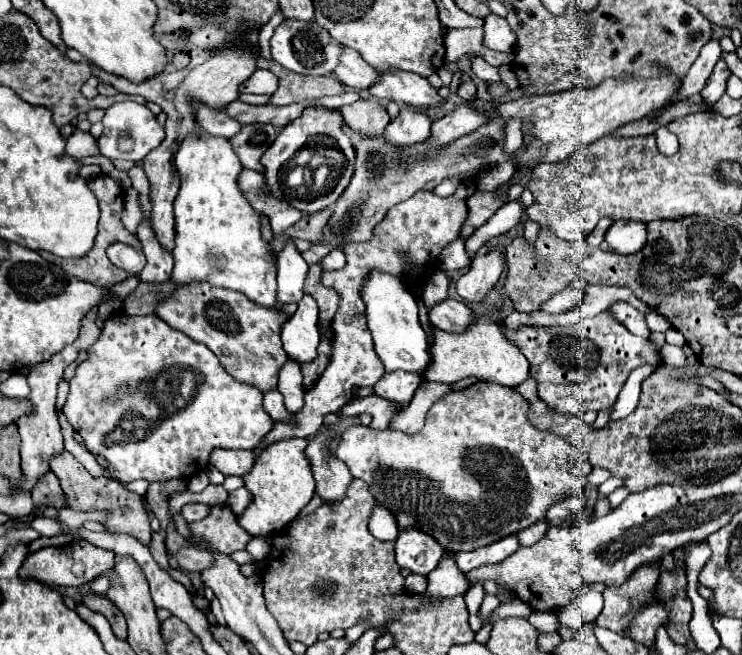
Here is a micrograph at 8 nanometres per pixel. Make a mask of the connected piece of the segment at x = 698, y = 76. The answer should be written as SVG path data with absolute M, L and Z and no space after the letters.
M712 38L700 52L698 60L692 64L692 68L688 70L686 78L682 80L680 84L680 92L676 92L676 96L670 100L670 104L666 104L664 108L670 108L674 102L680 102L680 100L686 100L694 94L700 94L704 88L706 88L706 82L712 74L712 68L716 64L716 60L720 58L722 50L720 50L720 44L716 38Z

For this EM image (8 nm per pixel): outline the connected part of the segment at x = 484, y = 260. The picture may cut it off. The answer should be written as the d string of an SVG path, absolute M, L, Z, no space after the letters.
M500 250L474 258L470 270L456 280L456 290L468 304L478 304L496 286L502 270L506 268L504 254Z

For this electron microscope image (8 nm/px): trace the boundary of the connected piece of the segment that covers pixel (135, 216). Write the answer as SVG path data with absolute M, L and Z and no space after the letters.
M128 188L126 190L126 196L124 196L124 212L122 212L122 224L124 228L136 236L136 228L138 228L138 222L142 218L142 212L140 212L140 202L138 202L138 194L134 192L134 188Z

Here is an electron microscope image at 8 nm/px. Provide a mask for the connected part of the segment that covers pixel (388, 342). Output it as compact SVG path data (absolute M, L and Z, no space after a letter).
M372 270L360 288L362 302L366 306L368 330L374 338L374 350L384 364L386 372L420 372L428 364L428 336L418 320L418 306L412 292L398 276Z

